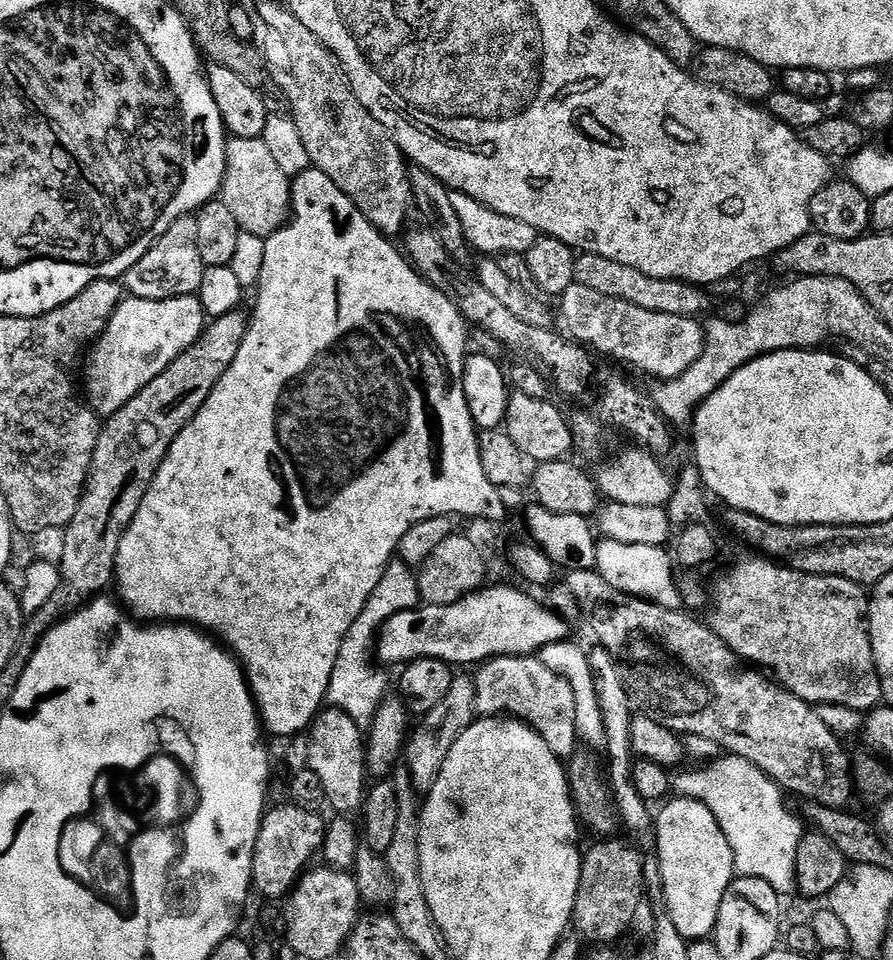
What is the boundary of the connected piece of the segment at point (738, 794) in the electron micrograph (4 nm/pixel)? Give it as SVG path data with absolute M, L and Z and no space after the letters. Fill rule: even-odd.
M731 754L696 766L693 772L684 772L674 780L677 797L702 802L718 818L726 842L734 854L737 873L741 877L762 879L779 894L792 892L796 886L796 859L798 842L802 842L806 825L788 809L786 793L767 774L758 770L754 762Z

